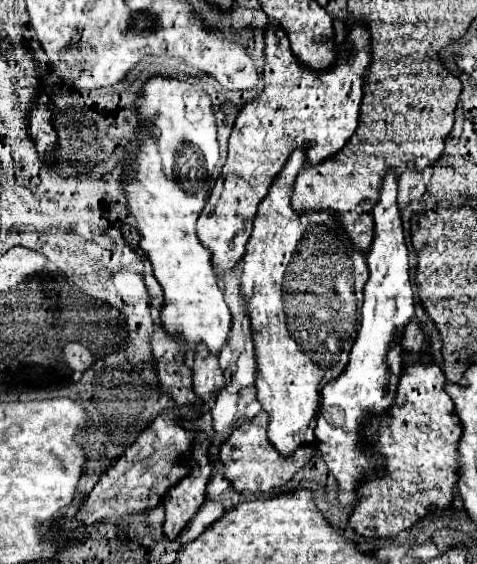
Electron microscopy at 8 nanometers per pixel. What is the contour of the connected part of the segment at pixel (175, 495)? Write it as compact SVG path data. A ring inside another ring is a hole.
M194 474L184 476L176 488L172 488L164 498L166 520L164 534L168 540L176 540L190 518L198 512L206 496L206 478L194 478Z

